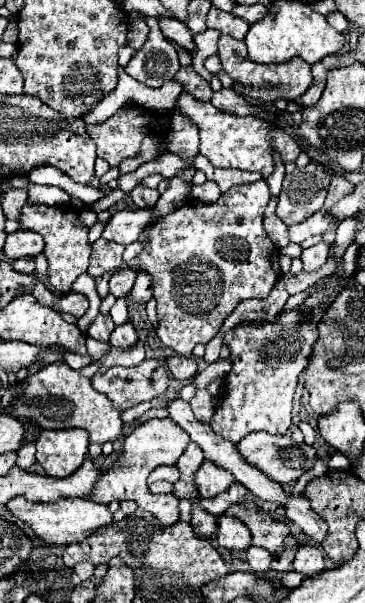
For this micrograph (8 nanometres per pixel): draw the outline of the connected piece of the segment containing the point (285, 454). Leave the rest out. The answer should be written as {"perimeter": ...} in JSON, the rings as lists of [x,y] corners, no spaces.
{"perimeter":[[[252,431],[240,443],[236,443],[236,449],[246,459],[246,463],[250,463],[252,467],[258,467],[270,479],[274,479],[274,481],[278,481],[282,485],[290,483],[290,481],[296,481],[302,473],[306,473],[312,467],[312,461],[316,457],[314,447],[310,447],[306,443],[298,445],[288,435],[270,435],[266,431]]]}

